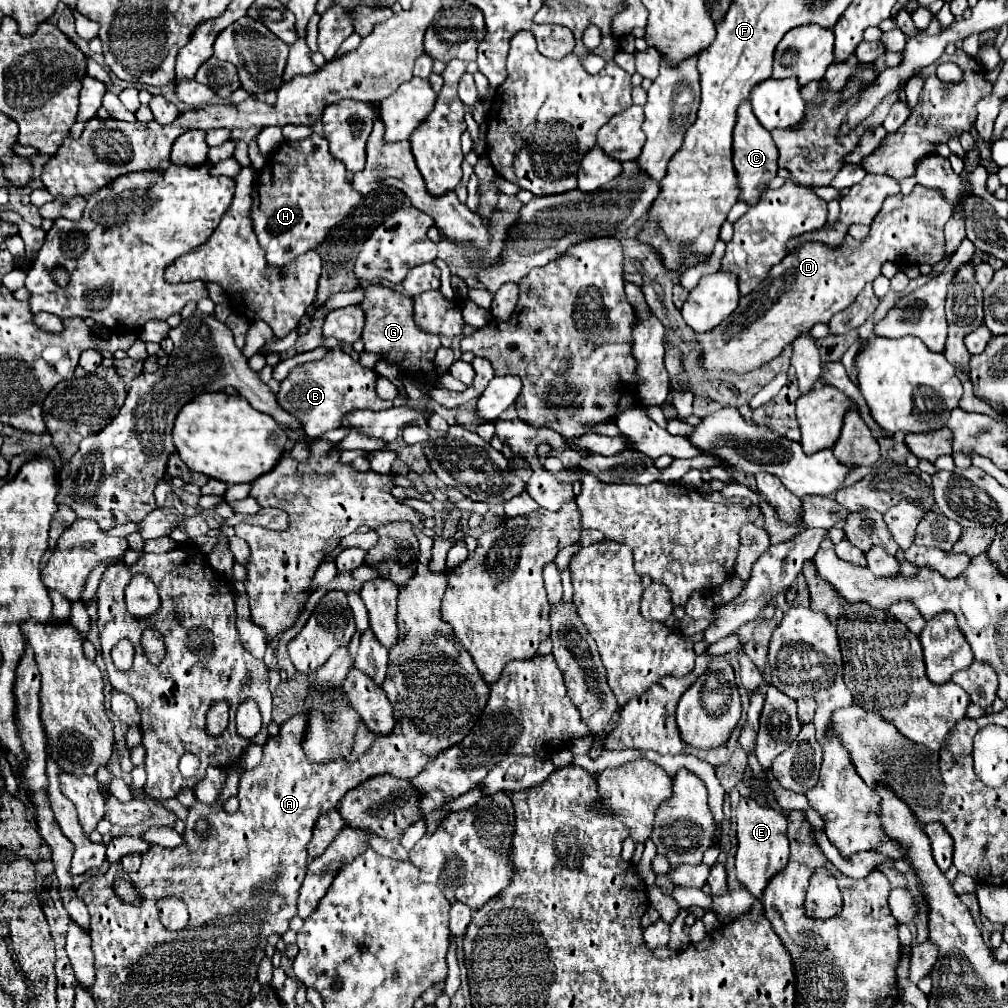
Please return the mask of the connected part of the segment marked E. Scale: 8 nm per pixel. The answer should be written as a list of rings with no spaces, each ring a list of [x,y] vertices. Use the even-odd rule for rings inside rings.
[[[741,797],[737,805],[737,879],[759,899],[767,879],[779,873],[787,865],[789,841],[787,841],[785,817],[769,805],[759,805],[753,797]]]

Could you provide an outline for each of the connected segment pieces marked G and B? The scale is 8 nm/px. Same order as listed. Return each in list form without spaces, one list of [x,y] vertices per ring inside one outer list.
[[[367,285],[363,287],[363,293],[365,297],[361,303],[357,303],[357,307],[365,313],[365,327],[361,335],[365,351],[379,353],[387,365],[399,371],[401,379],[435,385],[439,379],[435,353],[441,347],[441,341],[435,339],[435,335],[423,335],[423,331],[415,327],[415,321],[411,319],[411,297],[405,297],[403,293],[397,293],[385,285]]]
[[[333,347],[321,361],[293,367],[287,379],[281,381],[281,387],[277,393],[277,403],[301,423],[301,429],[285,427],[287,437],[291,441],[301,441],[303,437],[323,435],[331,429],[337,429],[341,415],[353,409],[371,409],[371,411],[389,409],[393,401],[383,401],[377,397],[375,381],[377,381],[377,373],[363,369],[341,347]]]

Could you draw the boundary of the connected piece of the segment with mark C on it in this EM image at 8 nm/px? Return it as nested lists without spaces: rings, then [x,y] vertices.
[[[743,101],[737,111],[737,123],[733,129],[733,163],[735,163],[735,171],[739,175],[739,183],[741,183],[739,201],[755,205],[759,201],[759,195],[763,193],[763,189],[767,189],[767,185],[771,183],[771,179],[777,173],[777,147],[771,139],[771,133],[767,129],[763,129],[761,123],[755,119],[749,101]]]

